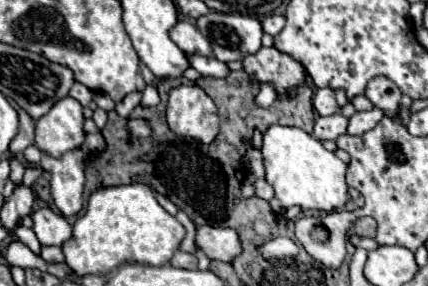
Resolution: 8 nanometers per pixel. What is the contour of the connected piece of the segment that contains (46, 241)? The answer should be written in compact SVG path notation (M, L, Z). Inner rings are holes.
M41 207L31 213L33 231L41 245L63 245L71 237L71 225L63 215L53 213L49 207Z

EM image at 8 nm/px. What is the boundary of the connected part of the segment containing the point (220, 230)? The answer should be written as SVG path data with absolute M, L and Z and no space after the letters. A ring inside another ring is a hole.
M213 225L197 227L195 243L209 259L215 259L215 261L229 263L233 257L241 253L237 233L227 227L213 227Z

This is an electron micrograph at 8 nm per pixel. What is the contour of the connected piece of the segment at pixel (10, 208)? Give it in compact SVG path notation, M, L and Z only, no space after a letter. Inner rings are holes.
M23 183L15 185L13 195L5 201L5 205L3 205L3 209L1 209L1 223L3 223L5 227L9 227L9 229L15 229L15 227L21 223L21 219L31 213L33 199L35 199L35 197L33 197L31 187L27 187L27 185L23 185Z

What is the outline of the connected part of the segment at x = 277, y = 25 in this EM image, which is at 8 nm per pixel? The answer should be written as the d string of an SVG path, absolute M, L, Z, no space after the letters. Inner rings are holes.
M267 15L263 19L263 31L269 35L277 35L285 27L285 17L283 15Z

